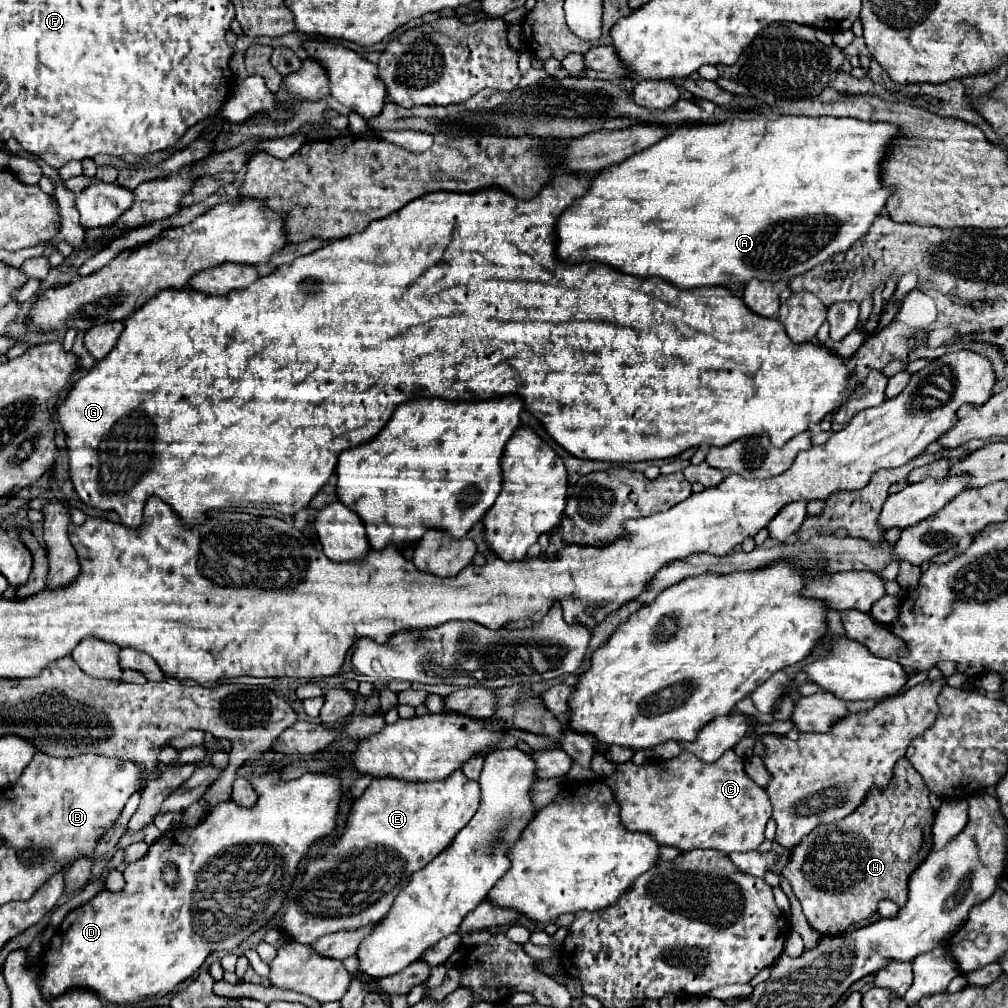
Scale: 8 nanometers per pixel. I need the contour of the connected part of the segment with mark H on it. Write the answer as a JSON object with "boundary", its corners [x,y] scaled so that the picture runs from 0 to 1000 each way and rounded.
{"boundary":[[[898,752],[888,758],[888,772],[884,776],[884,782],[862,788],[860,796],[856,796],[848,808],[836,812],[836,815],[811,819],[811,823],[801,827],[801,831],[797,831],[797,835],[785,845],[783,857],[777,861],[777,869],[793,891],[801,915],[813,927],[836,927],[844,917],[852,917],[866,909],[874,893],[886,893],[890,899],[900,897],[902,871],[926,841],[924,819],[928,804],[922,798],[922,782]]]}

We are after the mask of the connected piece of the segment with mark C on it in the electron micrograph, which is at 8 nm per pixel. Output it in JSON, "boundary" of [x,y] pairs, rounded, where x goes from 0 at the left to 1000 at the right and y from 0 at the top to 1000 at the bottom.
{"boundary":[[[721,744],[713,754],[701,758],[686,746],[676,746],[672,752],[660,756],[612,760],[612,766],[602,772],[610,792],[616,798],[616,815],[624,823],[644,825],[658,839],[672,839],[676,845],[688,841],[711,841],[715,845],[743,845],[751,843],[759,833],[759,817],[767,808],[765,794],[757,780],[751,780],[739,766],[739,756],[727,744]]]}

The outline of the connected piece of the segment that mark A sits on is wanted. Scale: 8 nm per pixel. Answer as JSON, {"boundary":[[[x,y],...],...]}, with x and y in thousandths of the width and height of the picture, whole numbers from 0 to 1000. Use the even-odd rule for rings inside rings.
{"boundary":[[[777,113],[769,119],[761,115],[751,115],[747,119],[727,119],[727,121],[715,121],[715,123],[688,123],[688,125],[670,127],[664,135],[660,135],[646,147],[634,153],[628,153],[616,163],[604,165],[602,169],[596,169],[590,173],[584,190],[574,200],[568,200],[568,204],[564,204],[555,214],[555,220],[551,226],[555,230],[555,244],[553,244],[555,256],[559,256],[564,262],[578,260],[578,258],[592,258],[592,260],[610,264],[612,268],[618,268],[620,272],[628,272],[634,276],[642,276],[642,274],[658,276],[676,288],[693,286],[693,284],[721,284],[723,280],[741,282],[745,276],[763,278],[763,280],[781,280],[787,274],[793,274],[811,262],[816,262],[824,254],[842,248],[852,236],[860,232],[868,216],[876,210],[880,196],[888,190],[886,185],[876,183],[874,169],[888,141],[892,141],[892,137],[894,137],[892,125],[882,123],[882,121],[858,121],[850,117],[787,115],[787,113]]]}

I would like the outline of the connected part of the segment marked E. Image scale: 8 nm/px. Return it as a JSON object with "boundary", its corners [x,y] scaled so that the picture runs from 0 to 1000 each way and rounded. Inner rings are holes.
{"boundary":[[[457,764],[447,768],[447,772],[430,776],[406,776],[392,770],[370,772],[360,790],[352,794],[344,821],[334,833],[332,841],[326,841],[322,845],[322,853],[311,853],[305,859],[301,875],[295,879],[295,883],[291,883],[291,889],[285,891],[287,899],[281,909],[281,917],[277,915],[277,923],[287,927],[295,935],[311,937],[322,927],[350,923],[382,911],[394,887],[408,873],[408,867],[424,859],[449,835],[451,827],[459,819],[463,819],[465,812],[475,802],[475,788],[475,776],[465,774]]]}

